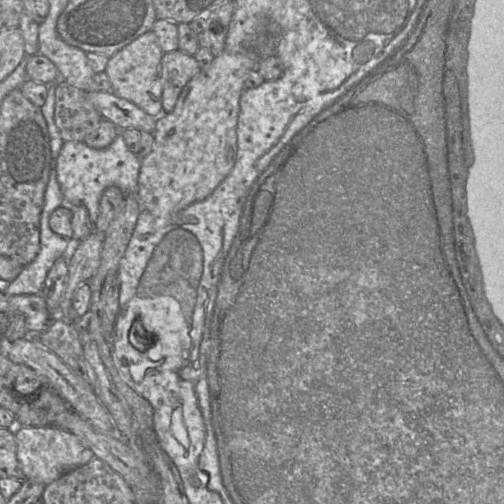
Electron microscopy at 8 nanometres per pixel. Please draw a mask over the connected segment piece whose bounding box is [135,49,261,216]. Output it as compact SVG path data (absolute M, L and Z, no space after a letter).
M254 49L250 52L240 52L240 53L229 53L223 51L219 56L217 56L212 64L208 68L204 68L201 72L192 78L181 91L175 108L172 112L167 113L163 116L156 117L156 128L153 132L154 143L153 147L145 156L141 157L141 166L138 177L138 189L135 197L142 209L142 211L149 211L150 213L157 216L166 216L171 213L175 213L187 206L204 200L210 196L214 190L219 186L219 184L224 180L224 178L229 174L234 166L236 155L237 155L237 123L240 111L240 97L242 92L246 89L245 80L247 74L251 70L257 70L258 62L261 59L255 54Z

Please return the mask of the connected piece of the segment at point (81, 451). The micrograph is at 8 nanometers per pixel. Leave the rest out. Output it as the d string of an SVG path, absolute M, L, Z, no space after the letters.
M21 427L14 436L17 443L17 459L24 480L48 485L62 474L95 458L94 453L79 437L57 427Z

